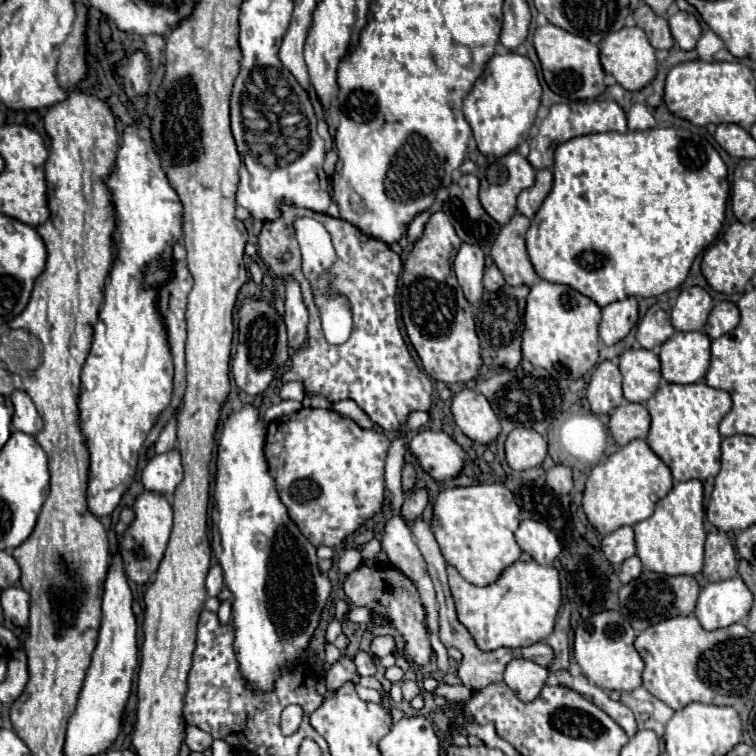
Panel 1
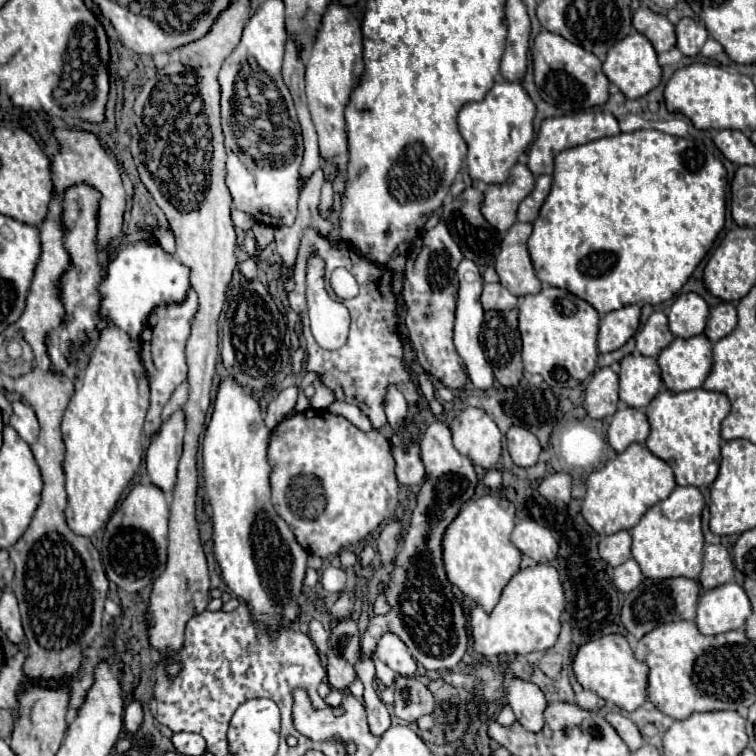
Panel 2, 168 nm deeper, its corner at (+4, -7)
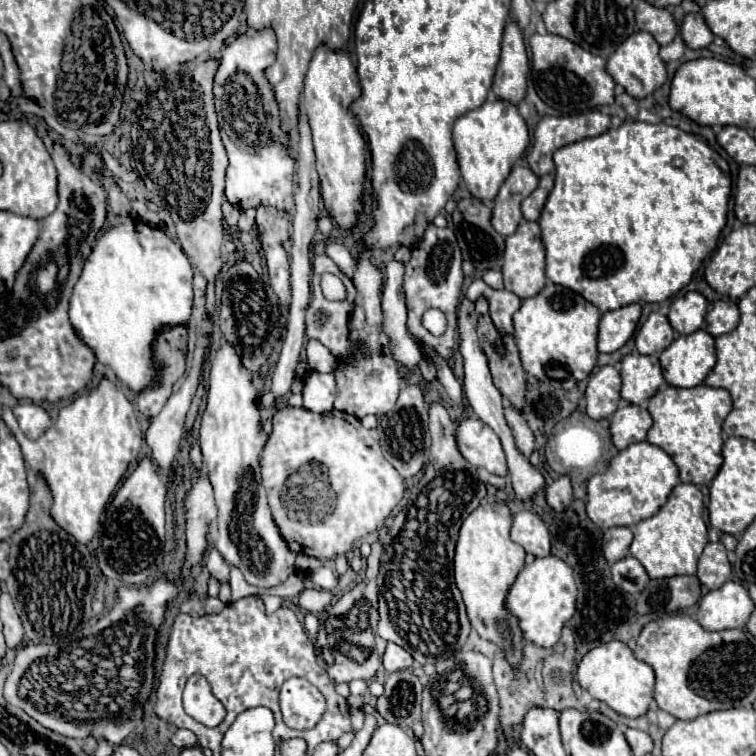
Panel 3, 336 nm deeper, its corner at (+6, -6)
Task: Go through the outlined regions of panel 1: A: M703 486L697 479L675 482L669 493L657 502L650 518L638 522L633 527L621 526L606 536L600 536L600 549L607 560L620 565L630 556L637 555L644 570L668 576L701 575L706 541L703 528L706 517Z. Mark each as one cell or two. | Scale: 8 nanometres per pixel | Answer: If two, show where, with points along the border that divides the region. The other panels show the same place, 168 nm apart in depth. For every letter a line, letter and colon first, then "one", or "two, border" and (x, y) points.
A: two, border (632, 527), (634, 541), (636, 554)

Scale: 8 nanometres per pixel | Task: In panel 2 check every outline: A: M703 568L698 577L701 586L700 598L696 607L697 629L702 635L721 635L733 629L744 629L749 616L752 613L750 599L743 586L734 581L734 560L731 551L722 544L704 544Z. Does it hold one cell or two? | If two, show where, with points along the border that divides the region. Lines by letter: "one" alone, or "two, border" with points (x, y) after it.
A: two, border (734, 581), (724, 582), (713, 588), (701, 591)

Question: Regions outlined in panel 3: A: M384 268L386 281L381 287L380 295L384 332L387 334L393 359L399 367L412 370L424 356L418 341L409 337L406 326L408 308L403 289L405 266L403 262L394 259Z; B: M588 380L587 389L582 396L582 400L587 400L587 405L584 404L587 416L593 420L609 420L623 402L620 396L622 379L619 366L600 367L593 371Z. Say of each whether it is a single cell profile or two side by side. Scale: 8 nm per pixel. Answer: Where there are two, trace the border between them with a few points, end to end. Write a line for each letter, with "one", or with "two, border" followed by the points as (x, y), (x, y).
A: one
B: one

